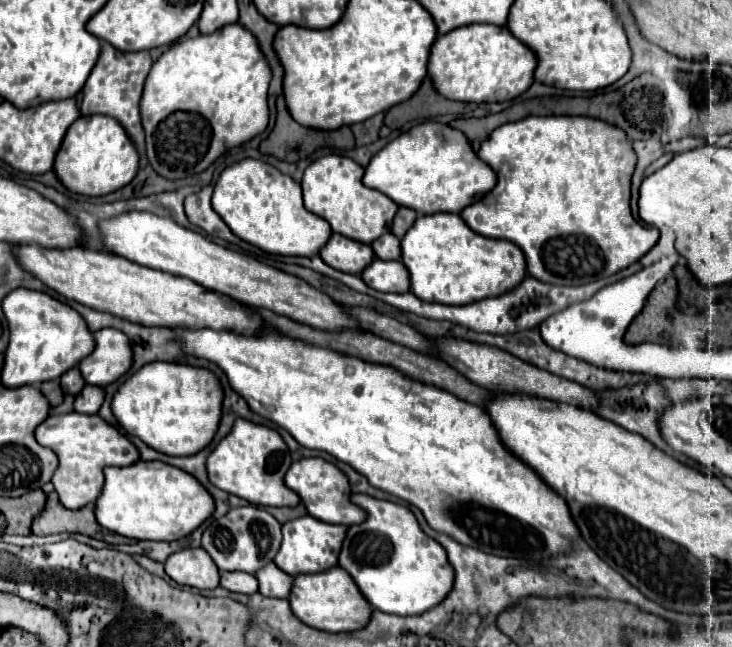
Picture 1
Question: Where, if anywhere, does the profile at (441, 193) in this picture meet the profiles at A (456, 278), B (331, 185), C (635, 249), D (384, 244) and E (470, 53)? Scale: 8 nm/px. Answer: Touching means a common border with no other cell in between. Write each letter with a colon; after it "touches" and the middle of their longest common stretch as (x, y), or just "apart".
A: touches (439, 211)
B: touches (378, 190)
C: touches (490, 189)
D: apart
E: apart

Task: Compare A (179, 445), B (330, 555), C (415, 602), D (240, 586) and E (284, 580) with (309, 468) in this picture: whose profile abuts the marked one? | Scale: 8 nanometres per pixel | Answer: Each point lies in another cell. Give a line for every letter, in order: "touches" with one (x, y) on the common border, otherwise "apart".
A: apart
B: touches (326, 521)
C: touches (359, 507)
D: apart
E: apart

